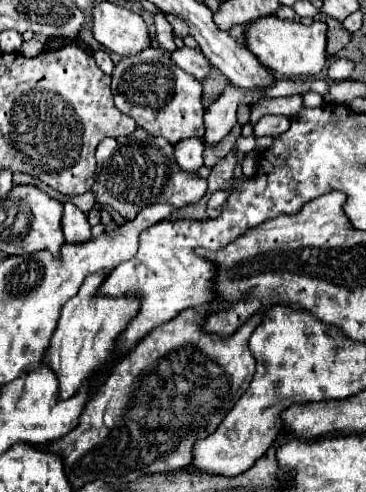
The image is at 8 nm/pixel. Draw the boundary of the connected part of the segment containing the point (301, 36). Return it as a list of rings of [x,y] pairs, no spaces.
[[[263,16],[247,24],[245,28],[245,46],[255,58],[269,68],[271,72],[285,78],[299,76],[317,76],[325,68],[325,42],[327,42],[327,24],[323,20],[313,20],[311,24],[301,24],[299,20],[283,20],[277,16]]]

